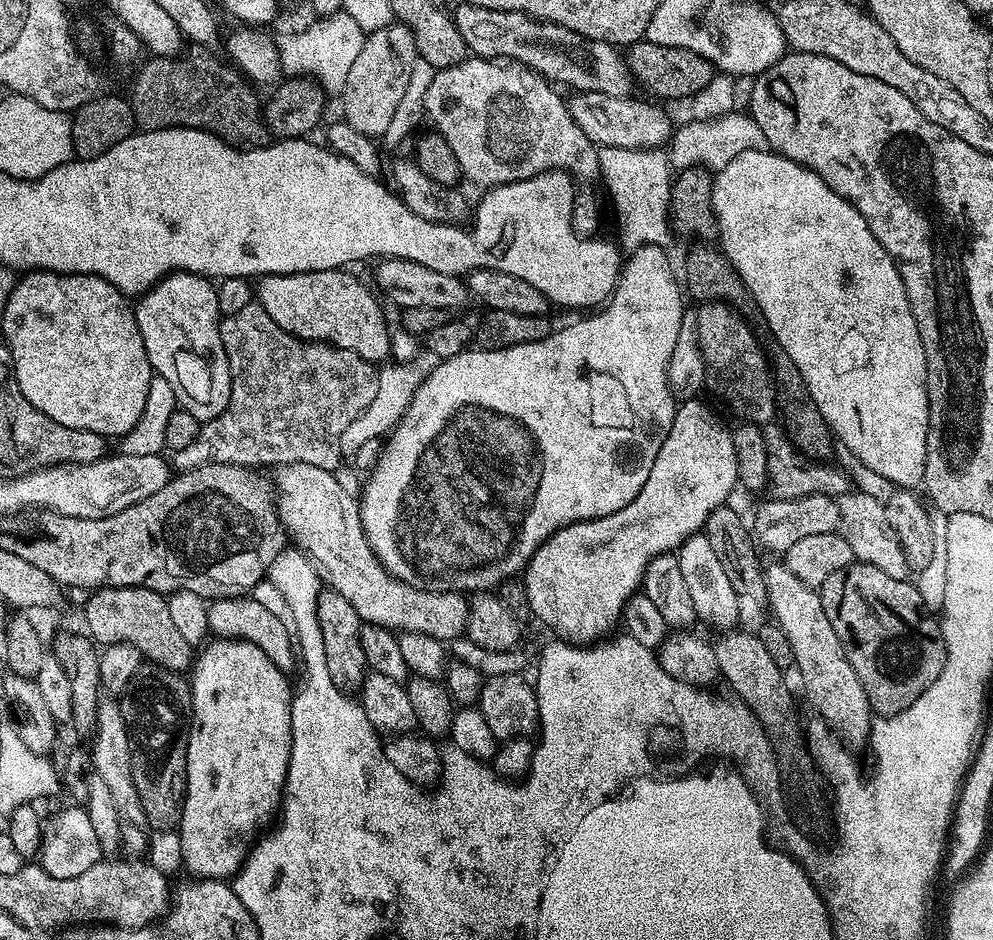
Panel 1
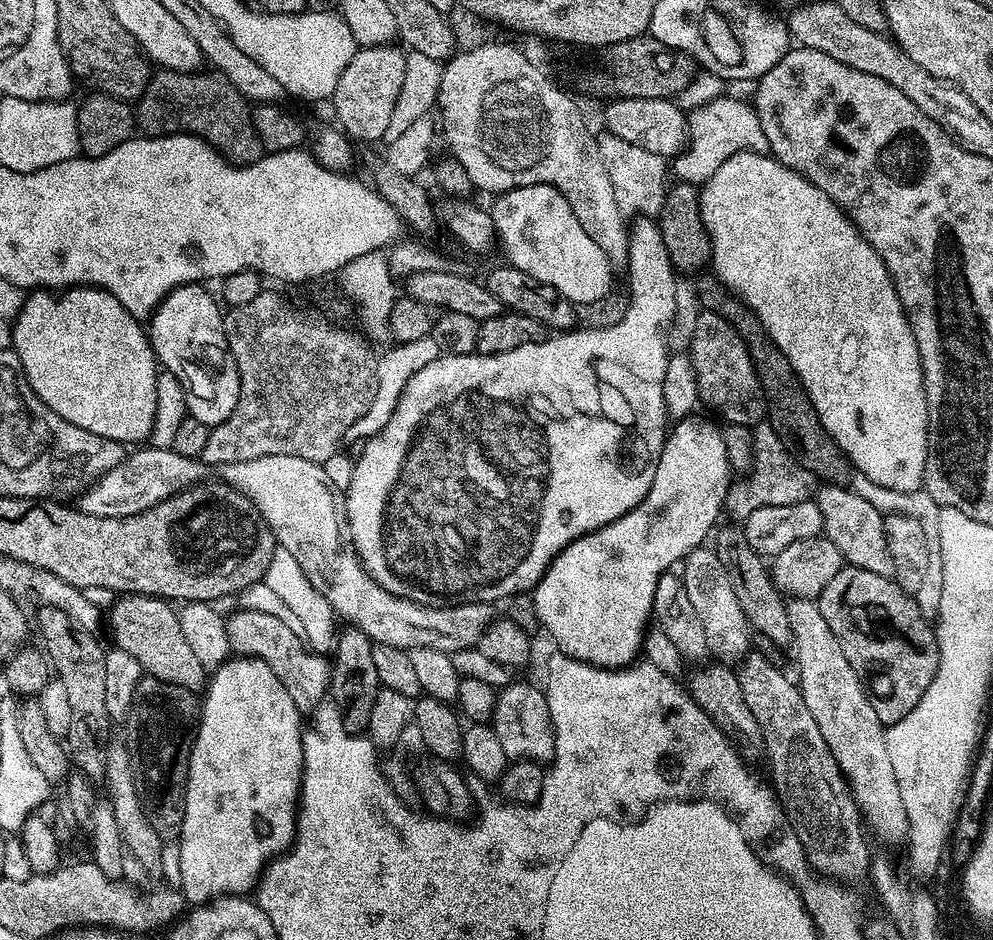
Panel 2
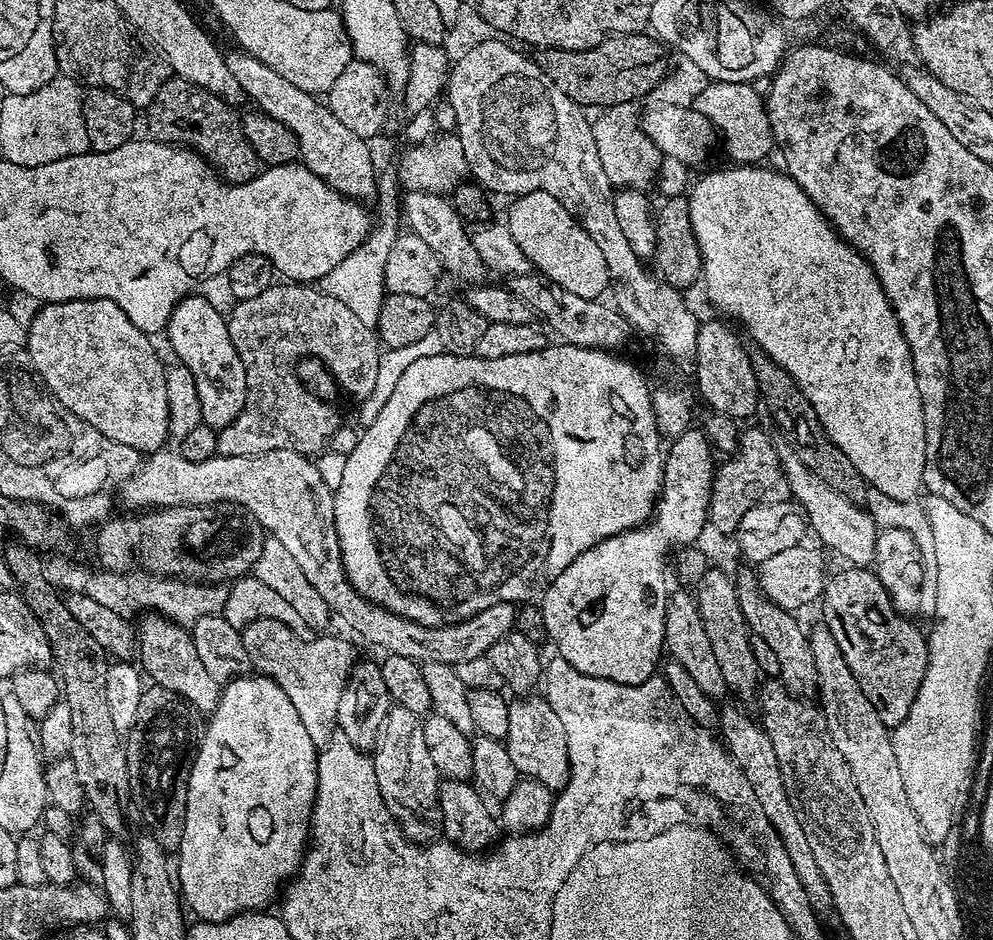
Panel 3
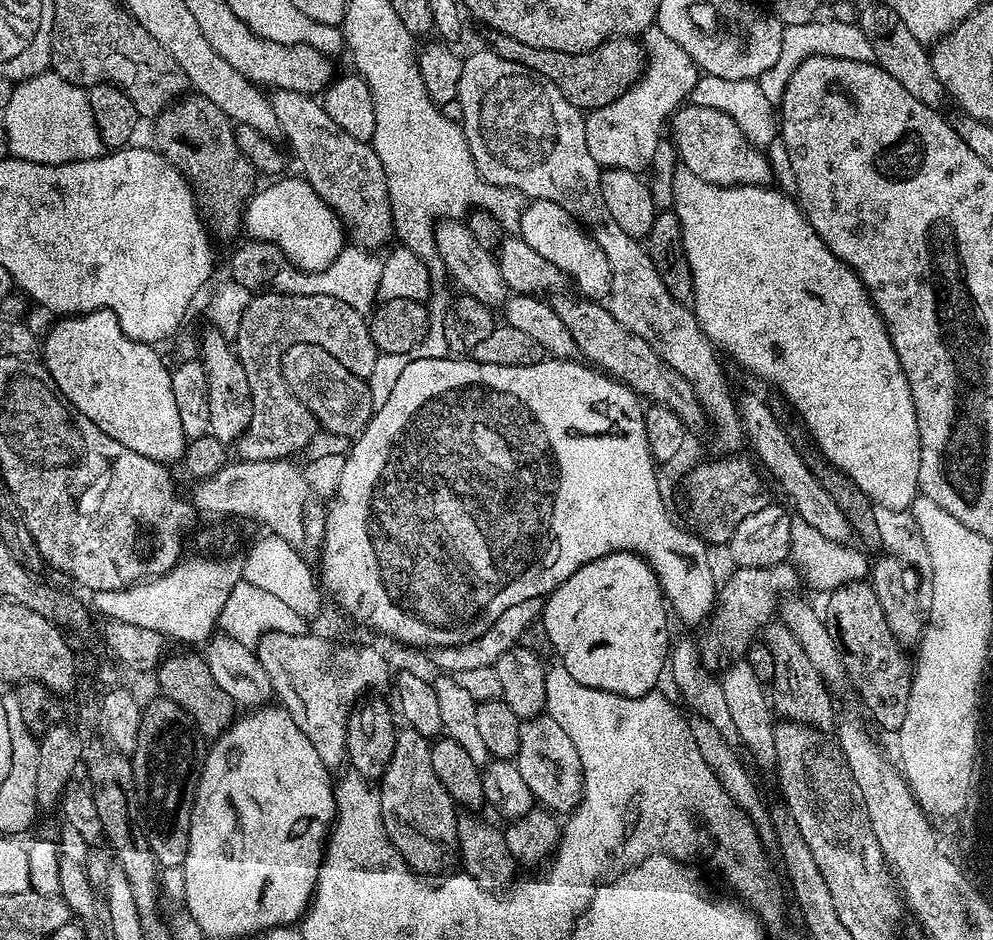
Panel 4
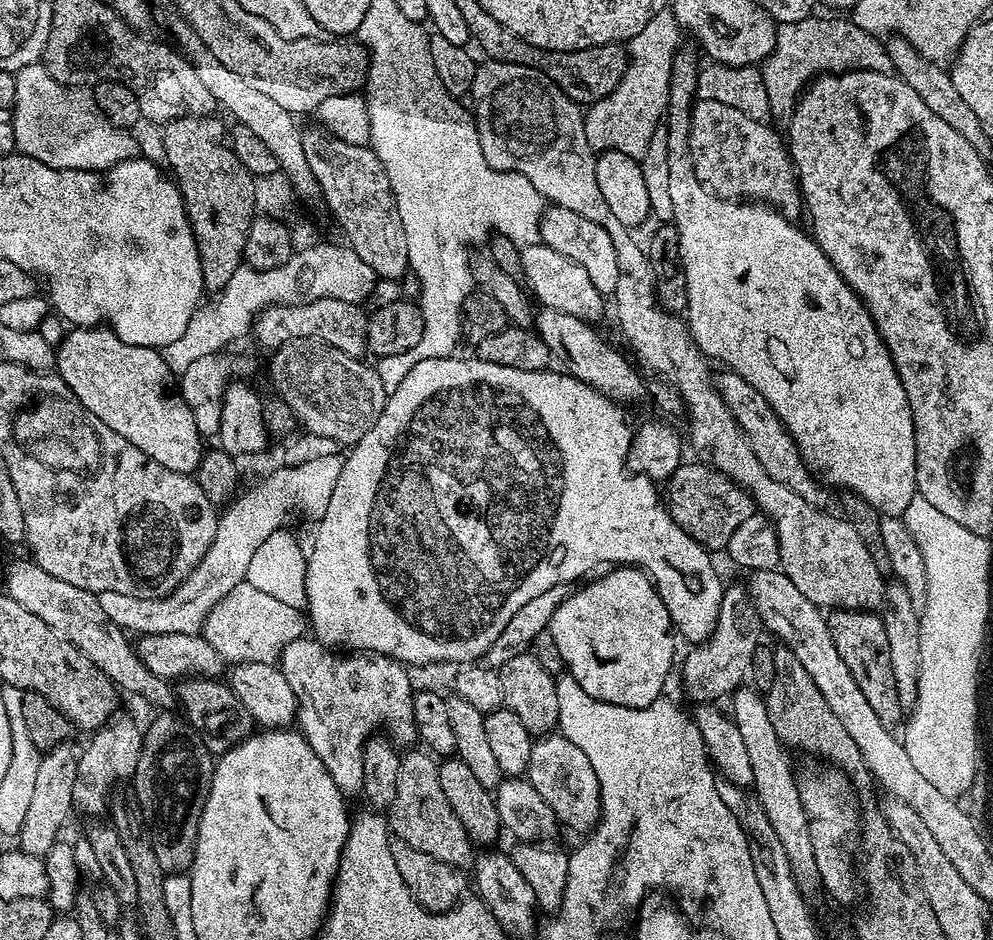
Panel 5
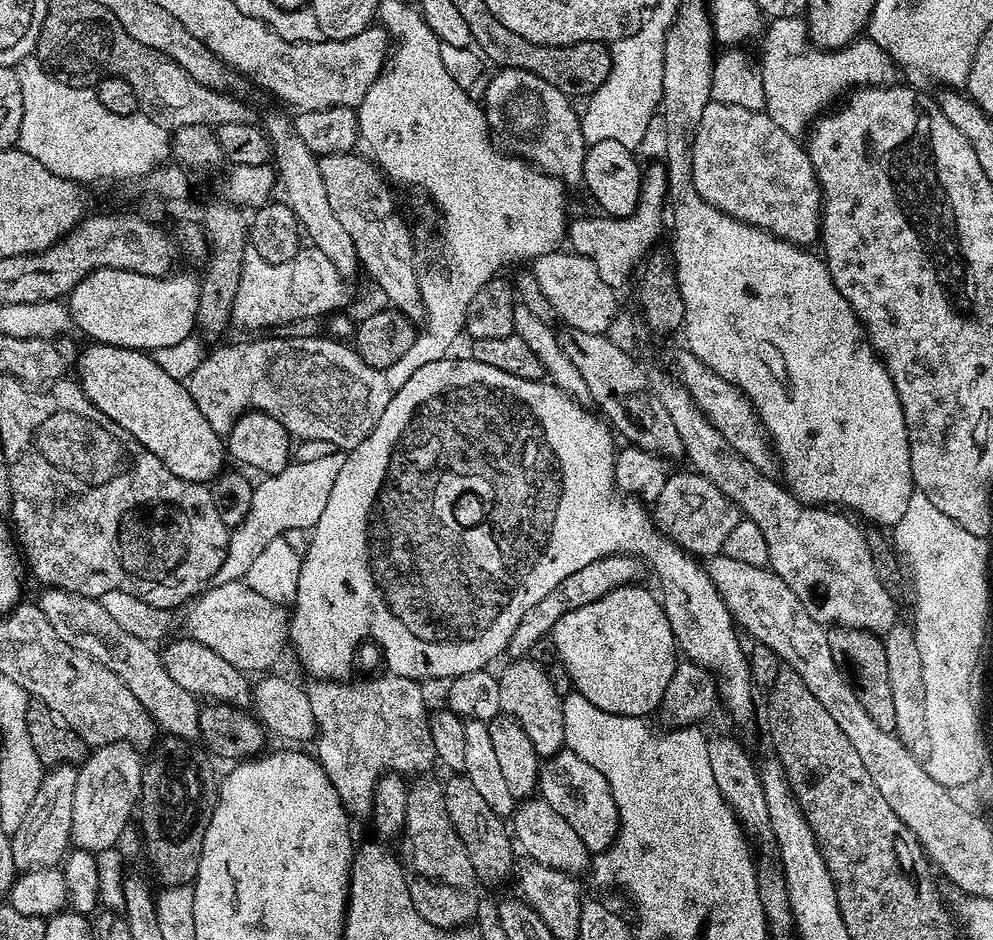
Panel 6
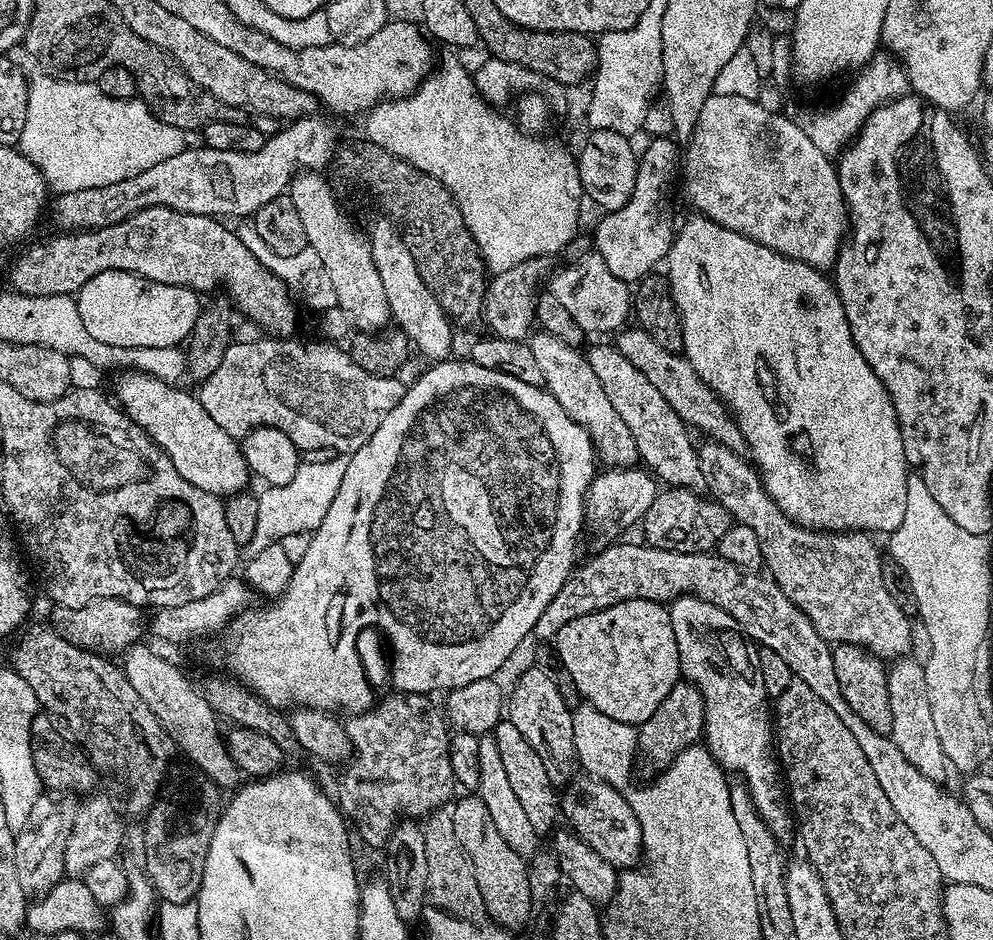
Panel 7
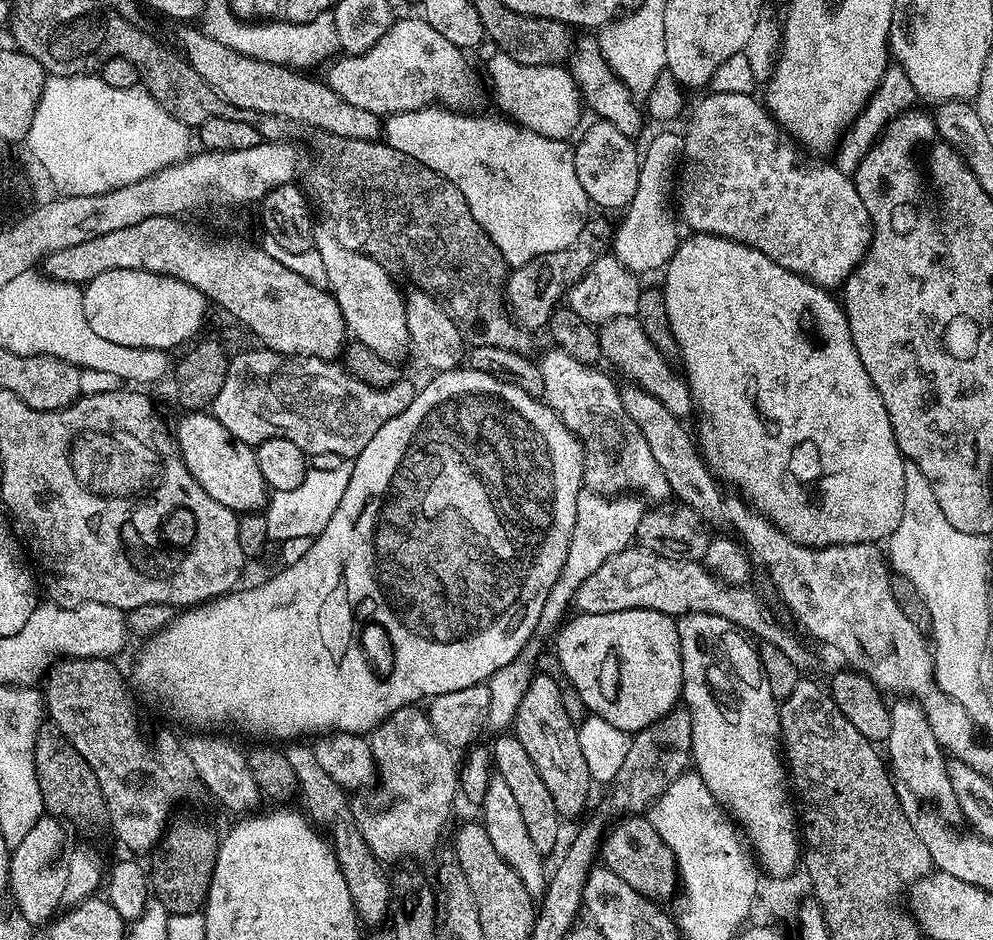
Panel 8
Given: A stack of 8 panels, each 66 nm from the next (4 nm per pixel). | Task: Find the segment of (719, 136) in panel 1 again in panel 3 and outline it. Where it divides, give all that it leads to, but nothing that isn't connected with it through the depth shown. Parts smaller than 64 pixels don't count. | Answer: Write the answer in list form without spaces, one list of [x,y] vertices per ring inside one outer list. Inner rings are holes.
[[[709,81],[705,90],[698,94],[692,108],[698,110],[720,131],[729,156],[738,164],[761,163],[776,146],[773,128],[770,126],[767,103],[763,95],[751,83]]]

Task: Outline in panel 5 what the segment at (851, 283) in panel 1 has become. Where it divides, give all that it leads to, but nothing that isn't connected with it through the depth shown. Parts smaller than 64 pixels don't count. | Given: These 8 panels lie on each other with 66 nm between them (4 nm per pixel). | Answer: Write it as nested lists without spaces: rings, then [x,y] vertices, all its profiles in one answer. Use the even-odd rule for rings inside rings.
[[[681,50],[676,53],[672,63],[672,73],[670,74],[670,94],[668,95],[668,111],[666,113],[666,125],[668,127],[667,135],[667,167],[669,173],[669,185],[671,193],[671,205],[674,206],[674,216],[672,223],[676,225],[678,234],[678,246],[680,247],[680,261],[684,267],[684,276],[686,282],[686,294],[688,295],[688,308],[686,311],[686,323],[688,332],[692,335],[694,343],[700,347],[705,357],[713,361],[721,360],[723,367],[729,372],[736,372],[778,414],[778,418],[788,429],[792,441],[800,451],[800,456],[804,460],[805,466],[809,472],[824,475],[823,483],[825,485],[833,484],[839,490],[847,490],[866,498],[870,506],[874,506],[885,517],[903,517],[906,506],[918,493],[916,490],[916,447],[914,446],[914,418],[910,414],[910,402],[906,402],[906,390],[902,390],[902,382],[898,378],[898,370],[894,366],[891,354],[886,350],[866,306],[850,290],[850,286],[838,274],[838,270],[826,258],[826,254],[812,239],[807,231],[804,232],[793,221],[787,220],[779,212],[759,203],[737,202],[734,200],[724,200],[721,196],[715,196],[713,192],[702,186],[694,174],[694,162],[690,154],[690,126],[692,125],[692,110],[694,101],[697,99],[696,83],[698,82],[701,65],[696,65],[695,51],[687,52]]]

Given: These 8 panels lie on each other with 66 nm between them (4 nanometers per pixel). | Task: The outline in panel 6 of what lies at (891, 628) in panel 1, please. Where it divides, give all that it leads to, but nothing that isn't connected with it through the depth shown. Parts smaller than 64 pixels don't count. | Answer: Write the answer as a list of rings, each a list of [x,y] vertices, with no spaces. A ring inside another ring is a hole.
[[[833,627],[828,632],[830,654],[834,654],[834,662],[844,669],[852,687],[855,688],[866,714],[887,732],[895,732],[896,717],[894,701],[890,690],[890,673],[886,667],[886,650],[884,640],[875,632],[867,632],[861,628]]]

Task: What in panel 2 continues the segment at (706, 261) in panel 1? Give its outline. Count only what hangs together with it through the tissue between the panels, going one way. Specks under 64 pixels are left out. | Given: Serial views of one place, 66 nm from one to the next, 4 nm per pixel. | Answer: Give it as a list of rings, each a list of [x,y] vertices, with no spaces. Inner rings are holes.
[[[704,275],[698,278],[701,278],[698,282],[698,298],[702,304],[700,306],[707,311],[716,312],[731,325],[735,333],[742,338],[742,342],[746,342],[746,350],[754,362],[758,382],[764,391],[764,401],[768,404],[767,423],[779,434],[792,456],[810,474],[816,476],[817,481],[828,486],[847,485],[854,469],[844,451],[834,442],[834,438],[830,438],[826,426],[822,426],[822,418],[818,418],[818,410],[814,410],[806,390],[800,385],[794,366],[790,366],[786,356],[774,346],[757,315],[728,292],[715,275]]]

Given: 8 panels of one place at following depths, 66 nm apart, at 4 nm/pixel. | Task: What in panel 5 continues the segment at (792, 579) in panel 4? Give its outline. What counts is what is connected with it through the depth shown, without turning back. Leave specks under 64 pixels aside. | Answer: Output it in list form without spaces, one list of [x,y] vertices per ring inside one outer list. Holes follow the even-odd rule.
[[[725,587],[718,622],[707,640],[701,640],[688,652],[684,665],[679,665],[678,676],[684,683],[684,692],[696,704],[720,702],[749,679],[754,650],[761,647],[764,624],[748,597],[747,587]]]

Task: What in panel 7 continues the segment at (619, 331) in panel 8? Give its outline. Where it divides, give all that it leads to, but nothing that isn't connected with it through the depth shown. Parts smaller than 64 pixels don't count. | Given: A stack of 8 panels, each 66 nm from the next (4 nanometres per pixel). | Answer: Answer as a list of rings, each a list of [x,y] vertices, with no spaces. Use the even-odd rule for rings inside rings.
[[[637,326],[625,327],[615,337],[614,343],[622,358],[626,358],[637,370],[642,370],[642,374],[646,374],[646,379],[662,393],[662,398],[666,398],[666,402],[670,402],[674,414],[678,414],[678,418],[682,418],[682,422],[687,424],[689,429],[697,433],[705,432],[708,435],[705,437],[735,452],[744,454],[749,451],[748,437],[742,434],[728,407],[718,399],[714,390],[710,390],[710,386],[706,386],[706,382],[702,382],[702,378],[698,378],[698,370],[690,366],[690,362],[683,354],[664,350],[658,342],[650,338],[646,330]]]

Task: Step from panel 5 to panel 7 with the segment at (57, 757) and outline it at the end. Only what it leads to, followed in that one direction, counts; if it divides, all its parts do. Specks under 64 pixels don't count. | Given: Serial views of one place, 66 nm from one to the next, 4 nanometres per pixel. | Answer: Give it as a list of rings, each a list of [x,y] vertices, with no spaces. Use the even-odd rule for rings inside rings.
[[[40,795],[38,802],[34,802],[34,810],[30,810],[30,818],[16,832],[14,866],[18,866],[18,882],[22,882],[28,894],[48,892],[66,876],[66,838],[70,838],[70,830],[74,826],[74,808],[71,803],[68,805],[66,801],[55,800],[52,796],[55,795]]]

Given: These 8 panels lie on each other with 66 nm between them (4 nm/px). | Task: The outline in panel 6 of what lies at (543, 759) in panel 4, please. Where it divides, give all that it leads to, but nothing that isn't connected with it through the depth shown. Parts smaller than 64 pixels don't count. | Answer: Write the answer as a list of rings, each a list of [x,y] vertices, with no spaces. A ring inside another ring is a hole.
[[[561,750],[543,761],[538,796],[539,799],[545,800],[550,810],[556,811],[566,820],[567,825],[582,838],[590,853],[602,853],[616,840],[620,818],[614,794],[606,778],[602,778],[602,774],[598,774],[598,770],[590,766],[590,762],[578,758],[578,754]]]

